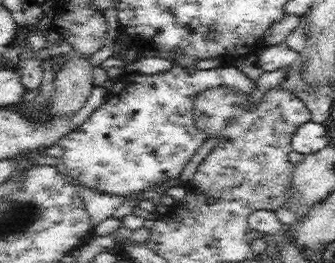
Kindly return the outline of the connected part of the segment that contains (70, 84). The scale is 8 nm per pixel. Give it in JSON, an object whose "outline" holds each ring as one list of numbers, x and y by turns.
{"outline":[[78,49,63,54,63,65,55,68,54,92,50,97,49,117,75,113,91,95,93,68,91,55,84,55]]}

